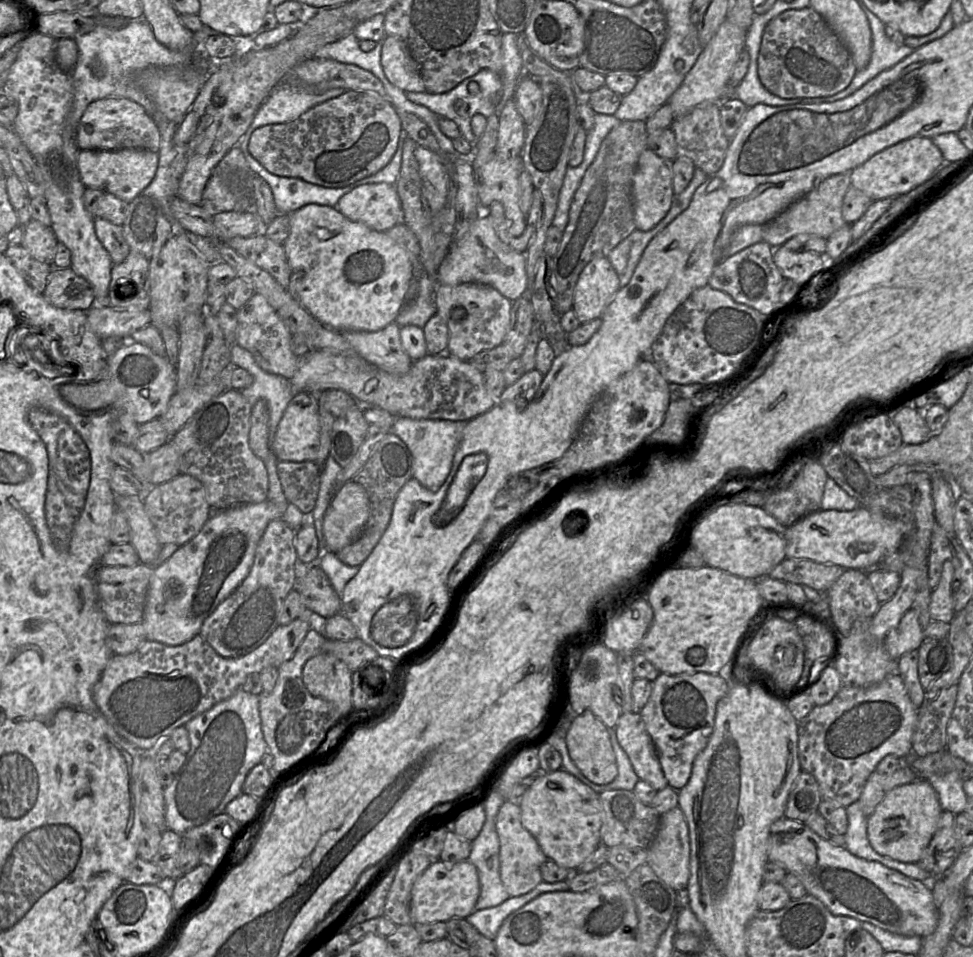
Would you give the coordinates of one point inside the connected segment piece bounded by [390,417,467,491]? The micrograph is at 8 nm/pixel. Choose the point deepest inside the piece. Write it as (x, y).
(432, 443)

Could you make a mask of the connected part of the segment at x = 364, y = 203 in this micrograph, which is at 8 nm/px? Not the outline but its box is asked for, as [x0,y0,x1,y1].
[336,184,403,232]

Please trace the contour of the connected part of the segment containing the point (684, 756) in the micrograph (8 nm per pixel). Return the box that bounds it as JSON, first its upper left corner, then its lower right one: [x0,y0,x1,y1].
[640,673,729,791]

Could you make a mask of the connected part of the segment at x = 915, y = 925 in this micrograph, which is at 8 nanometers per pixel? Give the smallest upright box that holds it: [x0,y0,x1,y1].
[768,817,938,938]

